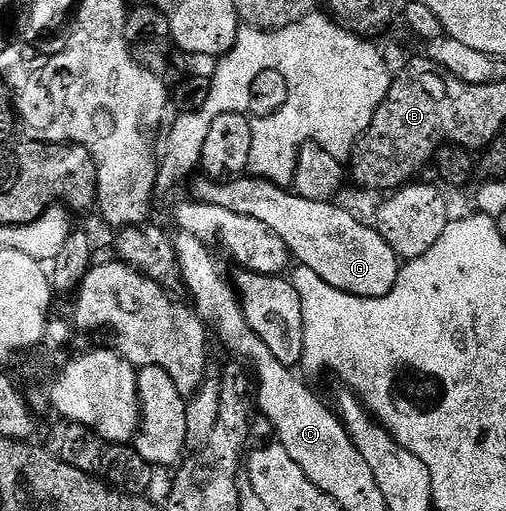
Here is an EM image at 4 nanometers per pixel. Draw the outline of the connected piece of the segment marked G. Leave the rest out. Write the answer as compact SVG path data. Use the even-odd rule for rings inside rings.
M206 176L191 186L190 197L197 202L213 204L237 212L237 216L253 216L261 220L291 249L292 259L305 268L313 268L325 284L358 298L379 299L388 295L396 284L401 260L393 248L372 225L354 218L347 210L335 206L334 201L305 200L290 189L254 176L236 176L230 180L216 180Z

